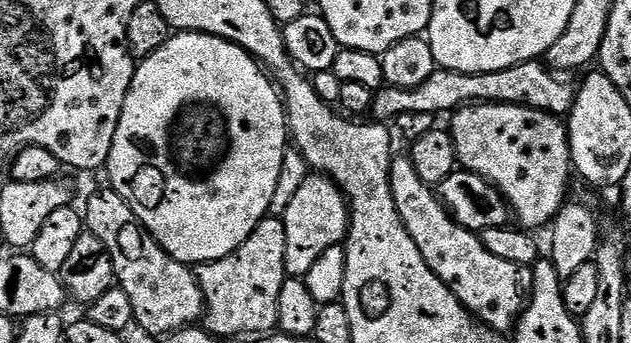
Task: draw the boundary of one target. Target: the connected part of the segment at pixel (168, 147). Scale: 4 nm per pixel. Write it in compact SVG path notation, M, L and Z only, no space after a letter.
M178 32L171 35L170 40L164 42L164 46L160 46L160 50L145 57L135 67L132 86L128 90L124 110L116 126L116 138L112 142L110 159L106 162L105 171L110 172L109 187L130 203L136 218L157 240L158 245L182 264L197 266L232 254L253 234L258 223L266 219L272 206L272 194L276 194L276 182L280 182L280 170L287 147L288 121L284 100L279 89L272 83L271 77L260 67L259 61L238 44L230 44L226 40L221 40L219 36L205 36L203 32Z

